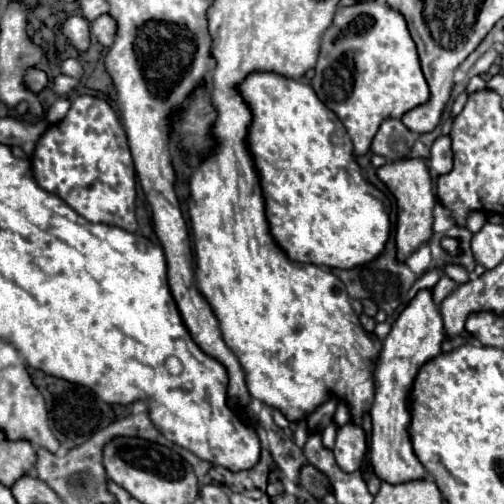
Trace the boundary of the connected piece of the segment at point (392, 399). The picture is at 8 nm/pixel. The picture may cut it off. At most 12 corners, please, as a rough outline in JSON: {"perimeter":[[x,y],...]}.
{"perimeter":[[432,291],[394,321],[374,369],[376,475],[428,475],[412,449],[420,367],[444,341]]}

